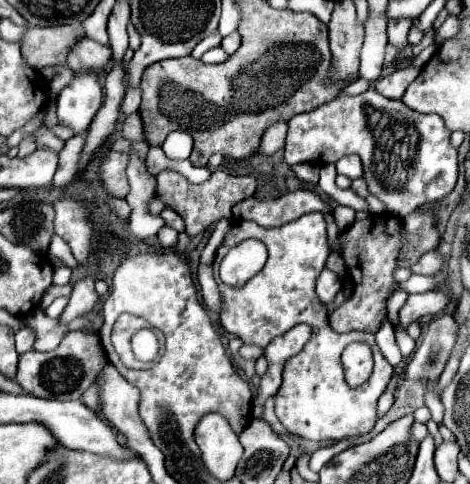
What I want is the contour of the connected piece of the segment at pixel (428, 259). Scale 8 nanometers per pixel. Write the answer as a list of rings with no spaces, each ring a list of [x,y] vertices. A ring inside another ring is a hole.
[[[428,252],[428,254],[424,254],[420,260],[418,260],[418,264],[416,266],[412,266],[410,270],[414,272],[414,274],[438,274],[440,270],[444,270],[444,256],[440,254],[440,252]]]

